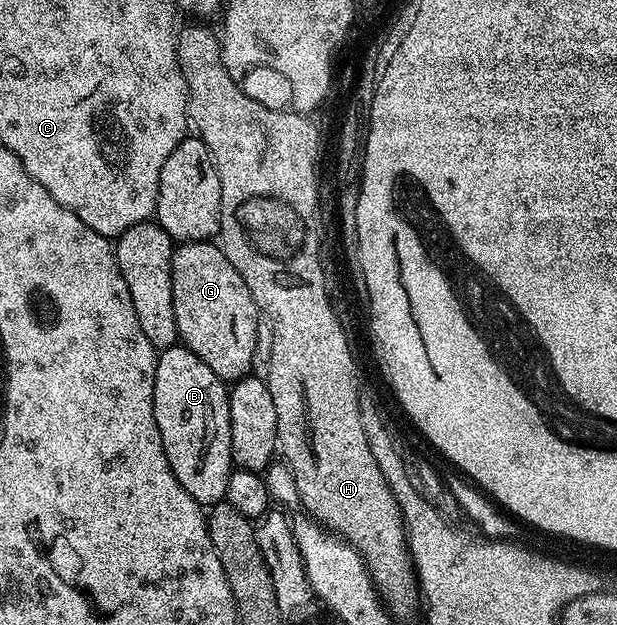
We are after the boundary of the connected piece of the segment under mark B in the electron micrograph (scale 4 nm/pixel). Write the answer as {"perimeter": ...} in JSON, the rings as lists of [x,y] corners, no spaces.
{"perimeter":[[[186,347],[165,348],[156,365],[154,416],[168,465],[172,465],[172,473],[176,473],[176,481],[184,485],[197,503],[213,505],[223,502],[232,470],[227,384]]]}

